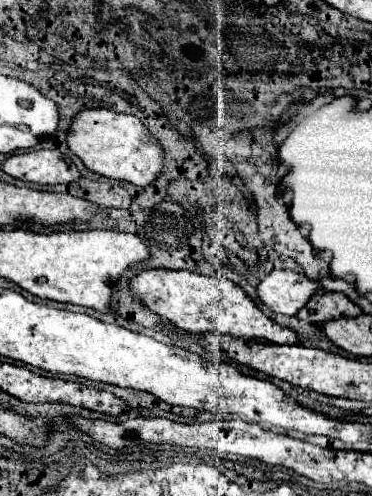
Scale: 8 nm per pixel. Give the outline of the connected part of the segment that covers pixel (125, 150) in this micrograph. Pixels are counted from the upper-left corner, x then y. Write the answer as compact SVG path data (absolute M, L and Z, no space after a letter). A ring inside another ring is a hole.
M107 108L79 112L67 134L67 144L95 174L131 182L141 188L151 186L161 176L165 166L165 150L159 140L147 130L147 126L143 126L137 116L119 114Z

